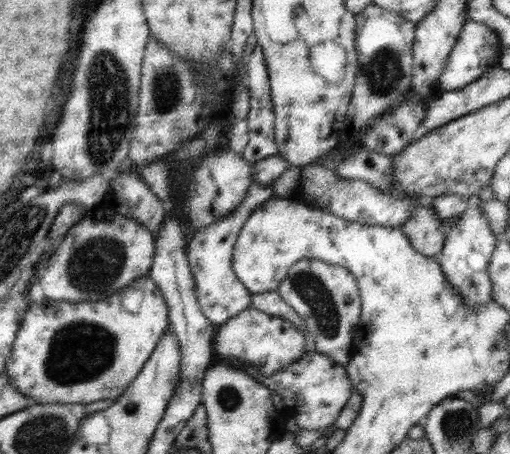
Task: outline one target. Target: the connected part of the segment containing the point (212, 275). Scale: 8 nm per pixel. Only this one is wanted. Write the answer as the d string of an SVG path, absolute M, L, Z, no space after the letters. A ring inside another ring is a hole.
M256 179L250 184L240 205L223 219L194 232L187 245L187 258L195 281L197 302L202 313L216 326L226 323L242 310L251 307L252 293L236 277L232 269L232 254L238 234L250 214L265 201L275 196L269 184L260 184Z

